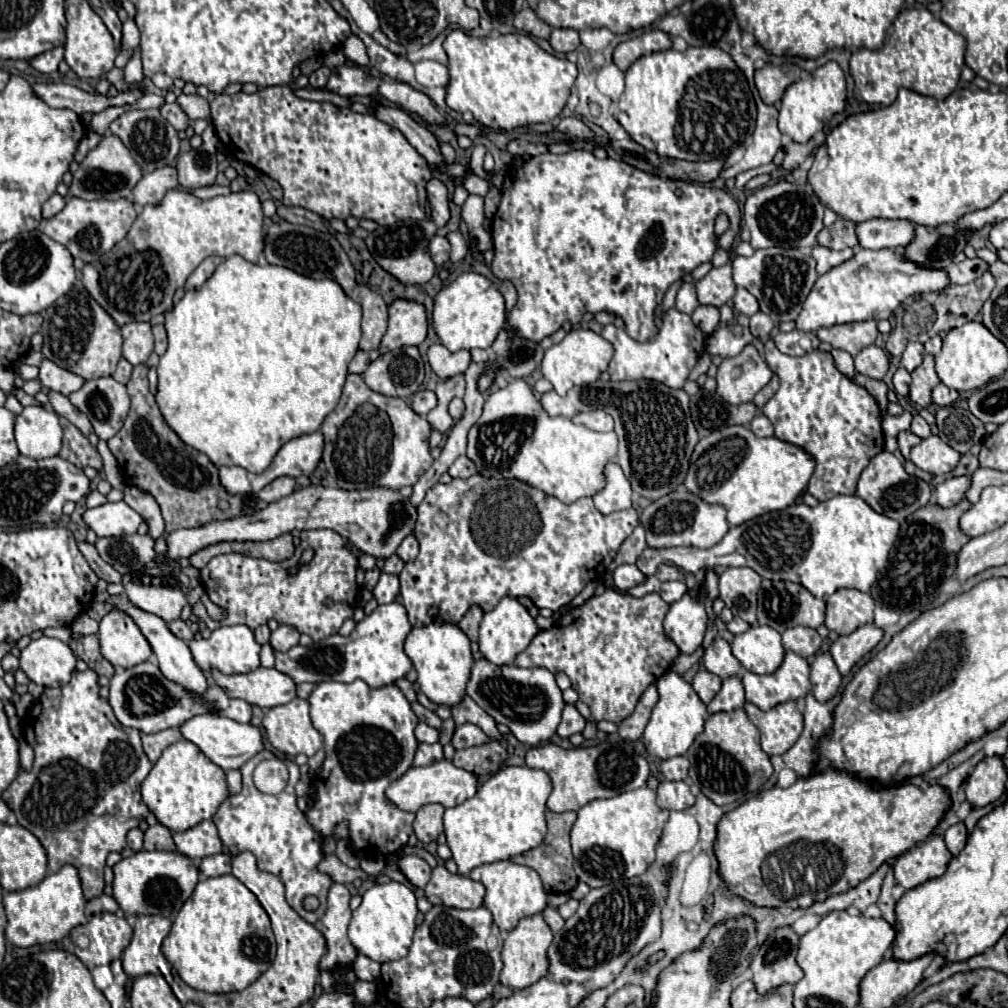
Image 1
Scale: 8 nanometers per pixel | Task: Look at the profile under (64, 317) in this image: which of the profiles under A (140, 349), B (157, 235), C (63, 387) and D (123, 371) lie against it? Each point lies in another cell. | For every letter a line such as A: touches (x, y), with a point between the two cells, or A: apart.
A: touches (121, 342)
B: touches (99, 303)
C: touches (65, 369)
D: touches (116, 366)

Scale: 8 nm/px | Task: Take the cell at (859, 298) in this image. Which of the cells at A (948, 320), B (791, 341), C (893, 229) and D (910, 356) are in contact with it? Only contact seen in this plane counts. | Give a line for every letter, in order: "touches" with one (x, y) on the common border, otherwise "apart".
A: touches (938, 291)
B: touches (805, 331)
C: touches (875, 249)
D: apart

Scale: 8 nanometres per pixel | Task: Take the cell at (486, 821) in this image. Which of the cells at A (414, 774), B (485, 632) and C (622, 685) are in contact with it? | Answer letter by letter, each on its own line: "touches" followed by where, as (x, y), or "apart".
A: touches (464, 800)
B: apart
C: apart

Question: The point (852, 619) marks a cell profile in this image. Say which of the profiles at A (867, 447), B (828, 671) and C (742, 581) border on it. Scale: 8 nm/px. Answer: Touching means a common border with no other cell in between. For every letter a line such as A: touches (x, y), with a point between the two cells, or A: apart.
A: apart
B: apart
C: apart

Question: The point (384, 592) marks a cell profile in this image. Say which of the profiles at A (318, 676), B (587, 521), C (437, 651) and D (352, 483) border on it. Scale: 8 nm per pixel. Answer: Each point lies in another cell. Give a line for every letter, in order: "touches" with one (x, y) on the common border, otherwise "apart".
A: touches (386, 603)
B: touches (399, 584)
C: apart
D: apart

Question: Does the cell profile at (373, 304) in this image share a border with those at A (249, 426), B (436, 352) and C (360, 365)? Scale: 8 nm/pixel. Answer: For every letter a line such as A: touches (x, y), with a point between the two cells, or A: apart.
A: touches (361, 318)
B: apart
C: touches (368, 350)

